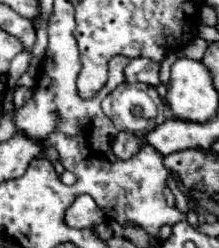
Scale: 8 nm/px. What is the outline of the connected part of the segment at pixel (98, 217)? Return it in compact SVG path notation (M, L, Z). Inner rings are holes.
M80 195L68 209L64 215L66 225L76 227L76 229L92 229L96 225L100 225L104 221L102 211L98 209L98 205L94 203L94 199L90 195Z

